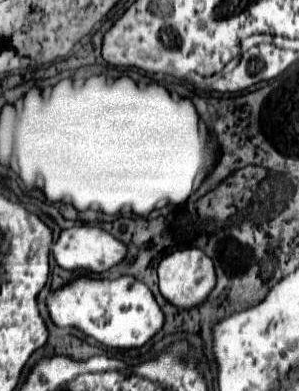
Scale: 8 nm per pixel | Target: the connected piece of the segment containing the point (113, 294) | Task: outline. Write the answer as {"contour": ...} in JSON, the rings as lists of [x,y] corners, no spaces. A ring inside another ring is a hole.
{"contour":[[[80,277],[50,295],[48,311],[58,327],[78,327],[98,343],[114,349],[144,347],[166,321],[152,291],[134,277],[118,277],[114,281]]]}

